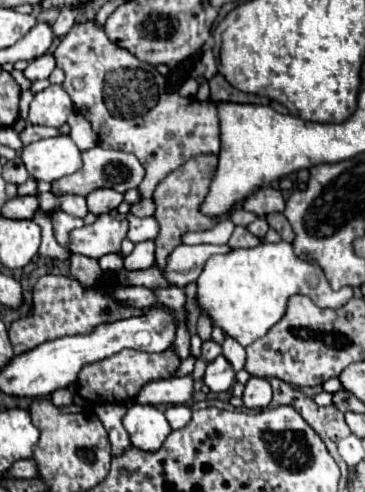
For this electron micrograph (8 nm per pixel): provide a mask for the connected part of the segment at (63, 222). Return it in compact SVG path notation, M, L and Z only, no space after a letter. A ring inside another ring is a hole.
M53 212L51 214L51 220L53 220L53 228L55 228L55 238L57 238L57 242L61 246L67 246L69 230L75 230L75 228L81 228L83 226L83 220L81 218L69 216L65 212Z

